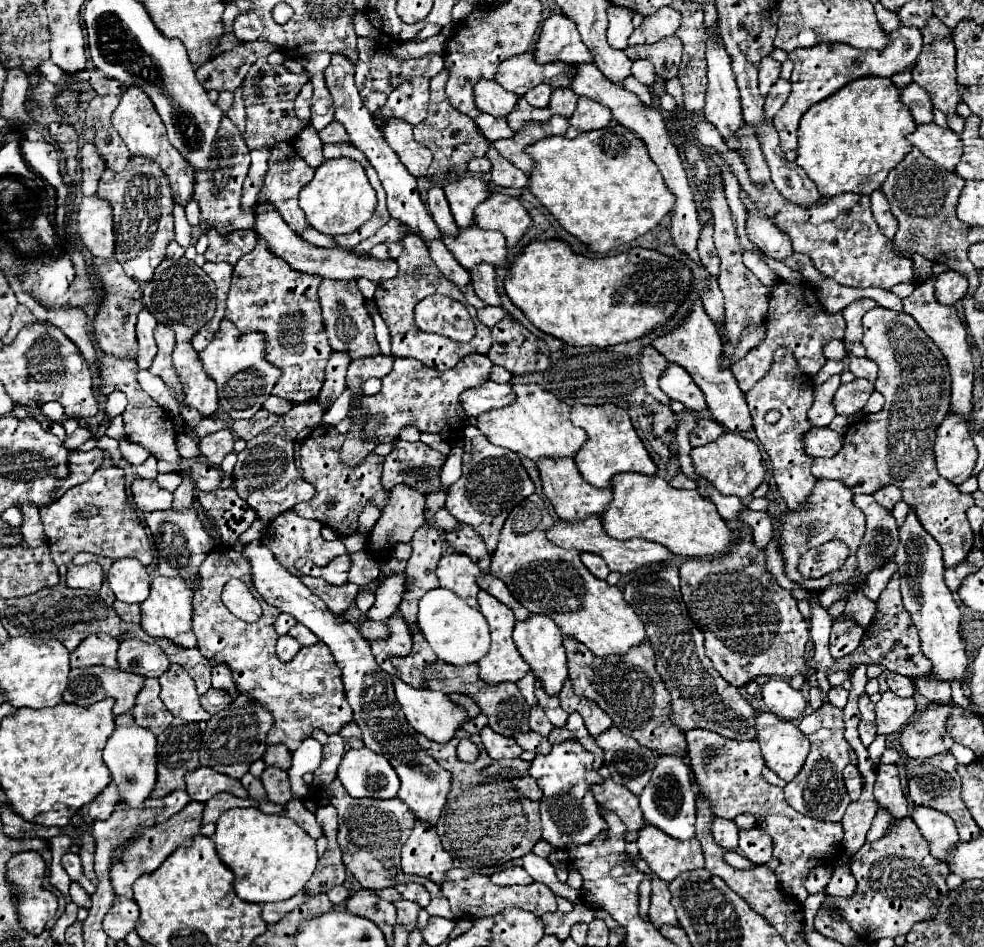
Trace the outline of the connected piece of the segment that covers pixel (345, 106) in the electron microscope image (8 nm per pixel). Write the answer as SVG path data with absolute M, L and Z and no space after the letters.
M333 54L331 56L331 64L325 68L325 82L327 82L327 88L333 96L333 104L335 104L335 120L339 120L347 134L349 134L349 142L353 146L357 146L365 156L367 160L371 162L371 166L377 170L379 174L379 180L387 192L387 208L389 208L389 214L391 218L397 218L401 220L403 224L407 224L411 228L413 234L423 234L427 240L431 238L439 238L439 230L433 222L433 218L429 216L425 204L421 202L419 198L419 192L417 192L417 180L415 176L411 176L407 172L407 168L403 166L403 162L399 160L399 156L385 144L379 128L373 124L373 118L371 114L367 112L367 108L363 108L361 104L361 96L359 96L359 88L355 86L355 80L353 80L353 74L355 74L355 66L343 56L343 54Z

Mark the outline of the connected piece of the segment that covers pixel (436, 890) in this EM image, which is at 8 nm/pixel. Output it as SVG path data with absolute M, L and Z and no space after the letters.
M425 882L425 888L431 894L431 902L427 906L427 912L431 916L443 916L443 918L453 918L451 910L449 910L449 902L447 898L441 894L441 888L435 882Z

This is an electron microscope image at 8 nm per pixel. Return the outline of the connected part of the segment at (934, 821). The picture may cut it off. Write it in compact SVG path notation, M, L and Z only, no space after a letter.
M917 806L911 818L929 842L931 854L941 862L947 862L947 856L951 856L951 848L955 848L955 844L961 842L955 822L947 814L925 806Z

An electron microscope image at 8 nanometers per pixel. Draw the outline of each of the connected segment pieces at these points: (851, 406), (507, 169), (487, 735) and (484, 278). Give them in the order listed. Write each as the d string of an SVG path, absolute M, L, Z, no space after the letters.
M855 378L849 384L841 384L833 396L837 414L845 416L845 418L855 416L867 404L867 398L871 396L871 392L873 392L873 384L869 384L863 378Z
M489 144L489 150L487 150L485 156L493 164L491 166L491 176L493 176L495 186L513 186L513 188L527 186L527 176L517 166L513 166L507 158L503 158L493 148L493 144Z
M485 726L479 732L479 736L481 736L481 742L483 742L487 754L493 760L497 760L497 758L519 758L519 754L523 752L515 740L511 740L507 736L499 736L497 732L491 732L489 726Z
M479 264L477 268L469 270L469 274L475 284L477 296L489 306L499 306L501 298L499 298L497 284L495 284L495 268L491 264Z

